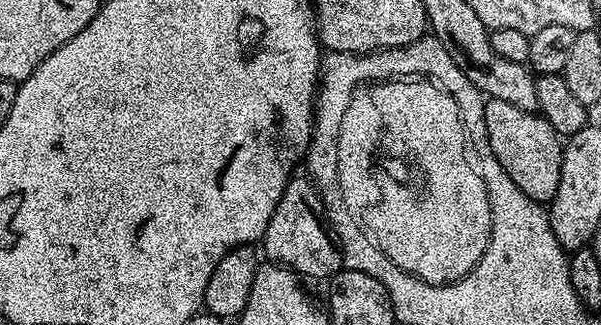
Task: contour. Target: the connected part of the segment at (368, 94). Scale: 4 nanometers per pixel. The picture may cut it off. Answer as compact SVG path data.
M392 79L376 81L360 88L349 103L349 111L341 119L341 131L337 143L337 171L339 172L339 190L343 196L343 204L363 226L367 236L374 241L379 252L384 253L401 271L410 277L421 279L427 285L449 285L459 281L466 273L471 273L477 263L485 255L487 244L491 238L491 208L489 195L485 191L485 183L477 171L473 171L471 159L467 151L467 140L463 134L463 124L457 103L440 86L430 79Z

